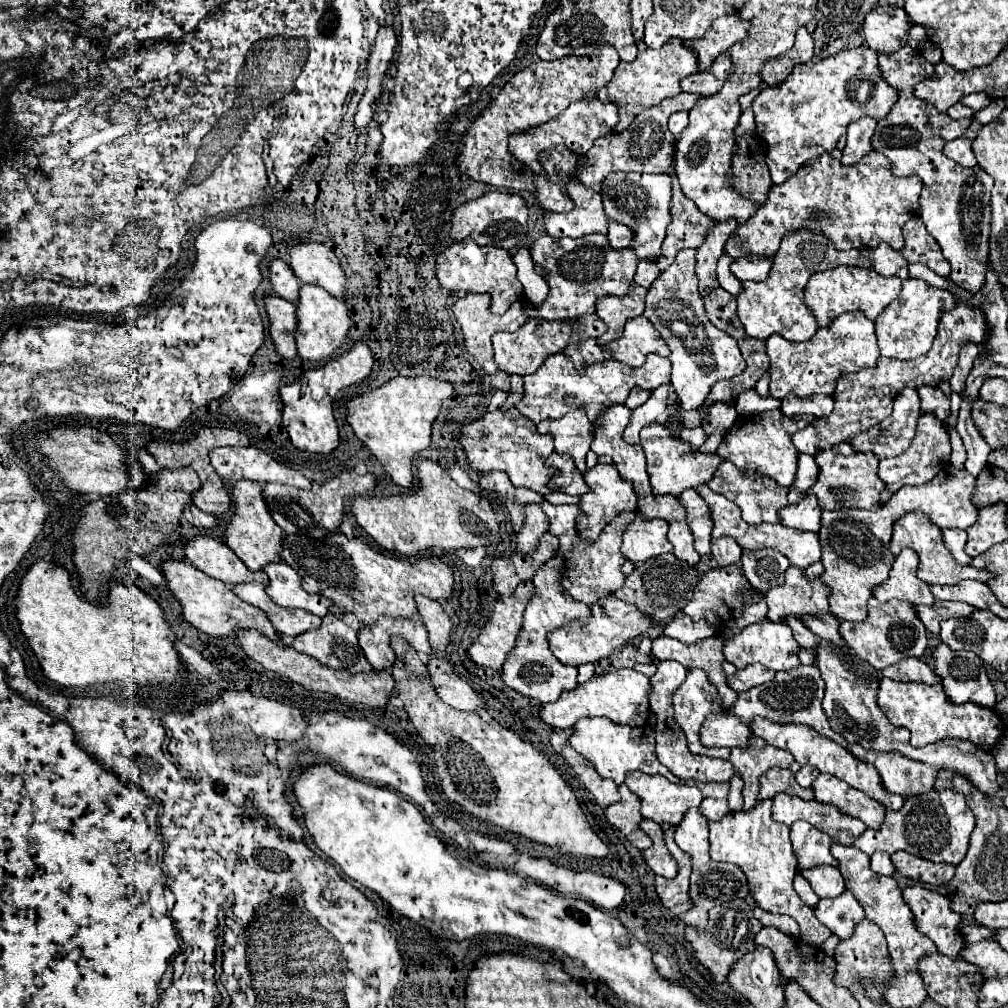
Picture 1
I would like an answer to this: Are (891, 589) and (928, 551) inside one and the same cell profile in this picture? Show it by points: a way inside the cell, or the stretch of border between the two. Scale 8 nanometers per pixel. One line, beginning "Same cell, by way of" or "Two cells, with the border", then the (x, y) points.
Two cells, with the border (895, 556), (899, 555), (903, 549), (913, 549), (919, 556), (917, 577), (929, 585)

